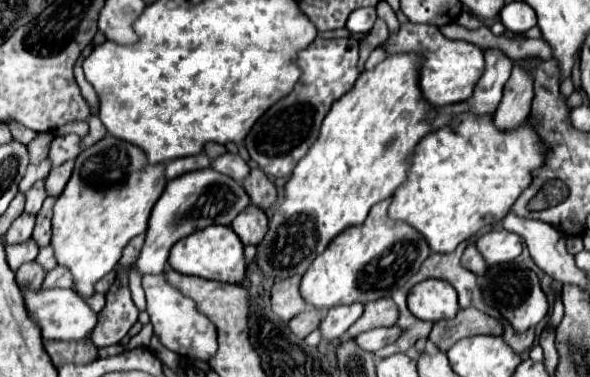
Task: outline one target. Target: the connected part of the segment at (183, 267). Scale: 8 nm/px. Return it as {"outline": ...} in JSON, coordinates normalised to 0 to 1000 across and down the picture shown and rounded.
{"outline":[[[361,594],[351,599],[337,615],[327,615],[324,626],[303,637],[290,658],[286,679],[286,706],[300,716],[303,727],[320,727],[320,732],[337,732],[347,743],[368,743],[368,748],[392,748],[405,753],[415,732],[415,684],[412,684],[412,647],[405,626],[388,599]]]}

